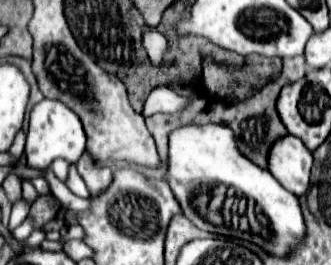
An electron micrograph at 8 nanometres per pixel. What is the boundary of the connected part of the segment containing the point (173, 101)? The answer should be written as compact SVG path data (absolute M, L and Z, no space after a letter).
M160 86L160 88L154 88L148 94L148 98L144 102L144 108L142 108L142 116L152 116L156 112L178 112L186 104L188 104L186 98L178 96L176 92L172 92L166 86Z

